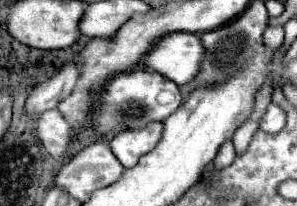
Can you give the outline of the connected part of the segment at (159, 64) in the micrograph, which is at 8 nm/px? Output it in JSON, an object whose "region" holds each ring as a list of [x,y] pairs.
{"region":[[[171,33],[171,37],[163,37],[163,41],[159,41],[147,57],[143,57],[143,65],[175,81],[177,85],[185,85],[199,73],[203,55],[205,47],[199,35]]]}

